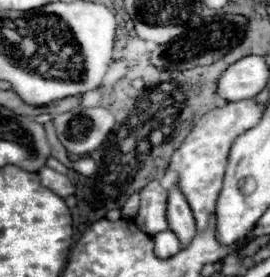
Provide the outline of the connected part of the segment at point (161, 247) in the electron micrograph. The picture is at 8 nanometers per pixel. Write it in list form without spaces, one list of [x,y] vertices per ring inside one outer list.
[[[163,230],[163,232],[155,234],[153,240],[155,240],[155,254],[159,258],[171,258],[173,254],[177,254],[181,250],[181,242],[171,230]]]

